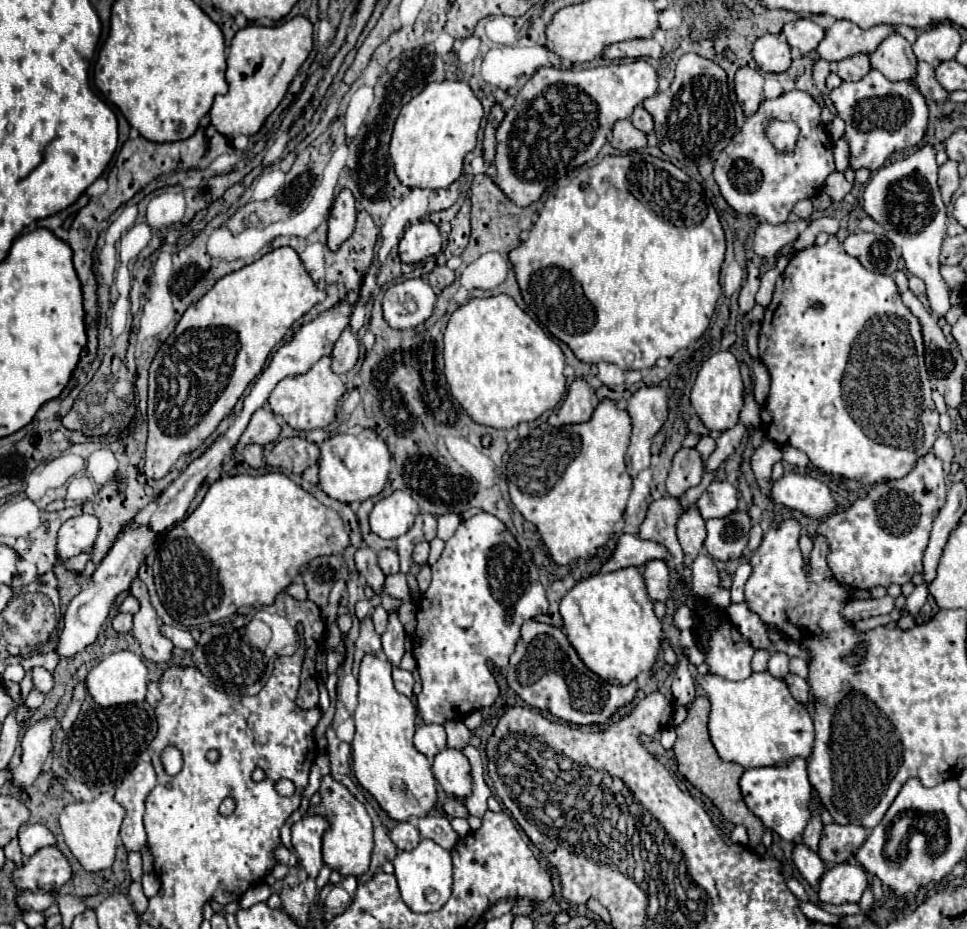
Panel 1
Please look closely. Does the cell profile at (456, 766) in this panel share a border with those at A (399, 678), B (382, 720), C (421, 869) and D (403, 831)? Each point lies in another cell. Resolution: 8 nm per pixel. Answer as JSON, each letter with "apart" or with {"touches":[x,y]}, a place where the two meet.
{"A":"apart","B":{"touches":[434,776]},"C":"apart","D":"apart"}

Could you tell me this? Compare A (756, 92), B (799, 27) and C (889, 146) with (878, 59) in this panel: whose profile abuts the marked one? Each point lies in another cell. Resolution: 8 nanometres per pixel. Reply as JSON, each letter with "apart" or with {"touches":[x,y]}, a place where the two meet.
{"A":"apart","B":"apart","C":{"touches":[889,78]}}

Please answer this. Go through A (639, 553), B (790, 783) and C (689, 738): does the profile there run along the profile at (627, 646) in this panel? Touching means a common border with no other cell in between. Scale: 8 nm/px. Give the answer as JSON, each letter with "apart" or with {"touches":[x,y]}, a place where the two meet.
{"A":{"touches":[620,569]},"B":"apart","C":"apart"}

